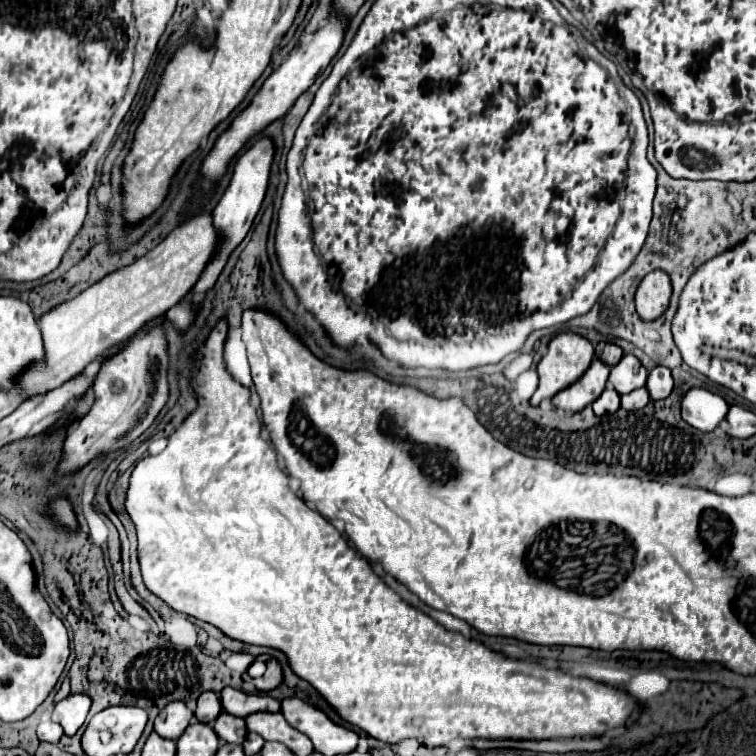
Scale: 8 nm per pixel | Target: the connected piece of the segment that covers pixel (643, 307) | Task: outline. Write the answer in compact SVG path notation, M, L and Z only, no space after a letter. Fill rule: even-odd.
M651 271L649 275L643 277L635 293L635 305L639 317L645 321L661 317L661 313L667 309L669 297L671 297L669 275L665 271Z

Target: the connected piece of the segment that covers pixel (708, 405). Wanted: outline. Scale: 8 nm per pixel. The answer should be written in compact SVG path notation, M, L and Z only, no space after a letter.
M703 387L689 389L681 399L681 417L699 431L713 431L725 419L727 411L729 405L725 399Z

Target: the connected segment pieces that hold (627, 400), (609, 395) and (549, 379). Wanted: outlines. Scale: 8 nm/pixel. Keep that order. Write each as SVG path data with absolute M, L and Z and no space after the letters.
M645 387L635 389L635 391L621 397L623 409L641 409L641 407L645 407L645 403L649 403L649 391Z
M607 387L599 399L593 401L593 411L597 415L605 415L605 413L613 413L619 409L619 393L613 391L613 387Z
M559 333L551 339L547 353L537 365L539 387L531 397L531 405L539 405L545 397L555 397L561 389L575 383L593 361L593 345L577 333Z

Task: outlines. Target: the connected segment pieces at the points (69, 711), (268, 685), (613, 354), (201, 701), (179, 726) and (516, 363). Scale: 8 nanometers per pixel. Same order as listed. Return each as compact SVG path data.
M69 695L67 699L53 705L51 719L63 727L65 735L75 735L79 727L85 723L89 713L89 697L87 695Z
M267 657L267 671L265 671L265 675L263 677L259 677L259 679L251 679L247 673L243 675L243 681L247 681L247 683L253 683L259 691L271 691L271 689L275 689L281 681L283 681L283 675L281 675L281 665L273 659L273 657Z
M599 343L595 347L595 355L607 365L615 365L623 357L623 349L615 343Z
M205 691L201 693L201 697L197 699L197 709L195 709L195 717L201 723L213 723L217 719L217 715L221 713L221 703L215 691Z
M185 701L169 703L161 711L161 715L157 715L157 719L155 719L155 733L161 735L163 739L177 741L181 737L181 733L189 727L191 721L193 721L193 711L189 709L189 705Z
M521 353L521 355L517 355L517 357L509 363L509 367L505 369L505 377L517 379L519 373L523 373L523 371L527 371L527 369L531 367L531 361L533 361L533 353Z

